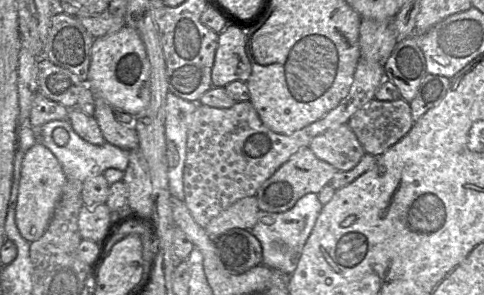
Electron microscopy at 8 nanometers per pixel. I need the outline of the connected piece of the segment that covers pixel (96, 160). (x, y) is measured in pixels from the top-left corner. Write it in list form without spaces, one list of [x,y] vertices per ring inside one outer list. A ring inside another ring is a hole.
[[[68,119],[52,120],[39,129],[38,142],[47,147],[59,161],[67,179],[77,180],[82,183],[89,177],[103,174],[107,169],[114,168],[124,172],[129,162],[129,151],[123,150],[115,145],[105,142],[102,145],[91,144],[82,139],[72,128]],[[57,128],[63,128],[69,135],[68,142],[64,146],[58,146],[52,137]]]

